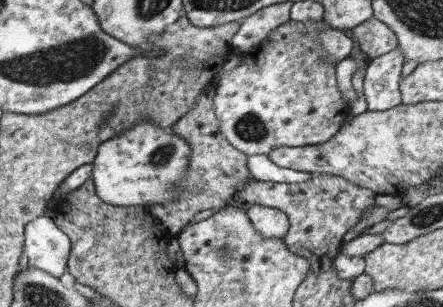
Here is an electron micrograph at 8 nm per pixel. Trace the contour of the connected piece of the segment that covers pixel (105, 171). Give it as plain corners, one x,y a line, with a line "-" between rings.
141,119
137,126
104,140
97,145
96,155
91,160
90,179
94,184
95,194
107,204
124,206
148,206
148,204
169,205
172,202
172,186
178,178
188,171
189,145
183,137
172,133
172,127
152,125
147,119

